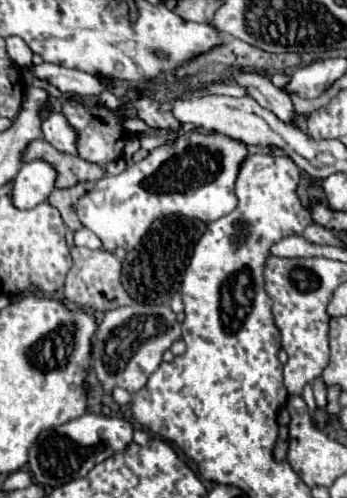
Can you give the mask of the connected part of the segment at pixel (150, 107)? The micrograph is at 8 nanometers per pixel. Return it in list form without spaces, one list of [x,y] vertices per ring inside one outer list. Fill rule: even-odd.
[[[140,97],[138,101],[132,103],[138,109],[138,117],[150,125],[150,127],[172,127],[174,131],[178,131],[180,123],[168,113],[160,113],[158,111],[158,101],[154,101],[152,97]]]

